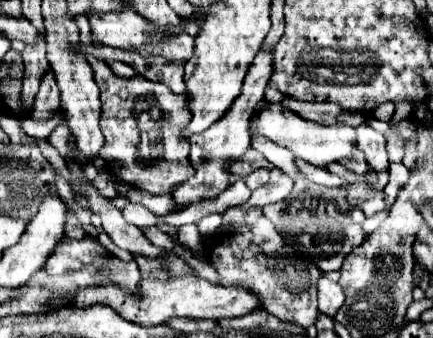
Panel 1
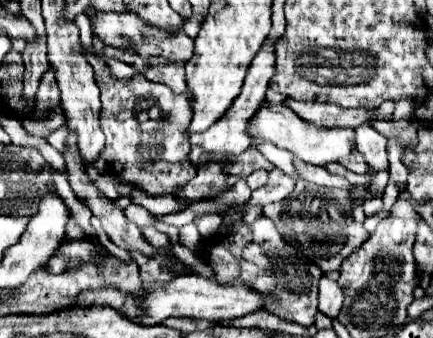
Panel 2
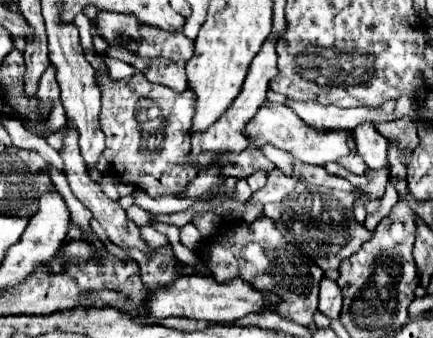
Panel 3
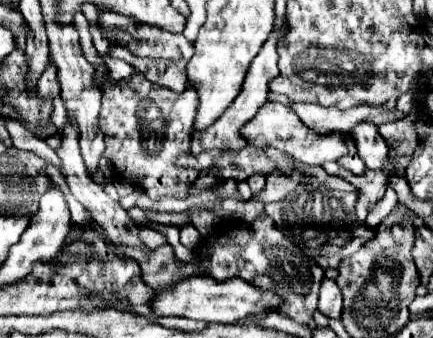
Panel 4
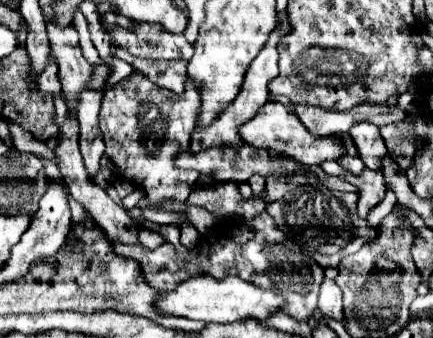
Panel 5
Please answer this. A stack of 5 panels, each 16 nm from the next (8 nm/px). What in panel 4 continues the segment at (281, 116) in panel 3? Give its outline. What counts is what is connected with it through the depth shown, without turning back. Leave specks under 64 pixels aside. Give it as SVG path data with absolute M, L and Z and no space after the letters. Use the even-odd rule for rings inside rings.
M266 102L264 108L248 122L244 124L244 130L240 130L244 140L248 144L252 142L258 148L272 146L276 150L282 150L290 154L292 158L300 160L302 164L324 164L328 160L340 160L348 154L348 142L344 140L344 134L328 134L328 136L316 136L310 128L304 128L302 120L284 104L280 102Z

